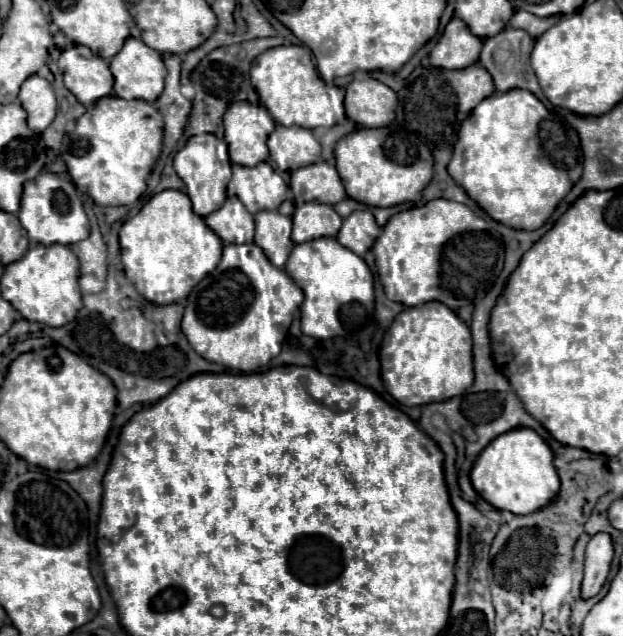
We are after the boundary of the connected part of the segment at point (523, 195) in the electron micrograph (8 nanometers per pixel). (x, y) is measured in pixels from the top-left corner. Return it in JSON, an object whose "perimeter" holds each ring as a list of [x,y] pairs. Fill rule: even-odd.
{"perimeter":[[[511,89],[505,93],[493,93],[483,99],[471,115],[461,123],[453,157],[447,165],[453,181],[467,191],[467,195],[479,203],[479,207],[493,217],[515,229],[539,229],[571,191],[581,177],[579,159],[579,137],[577,133],[561,123],[531,91]]]}

